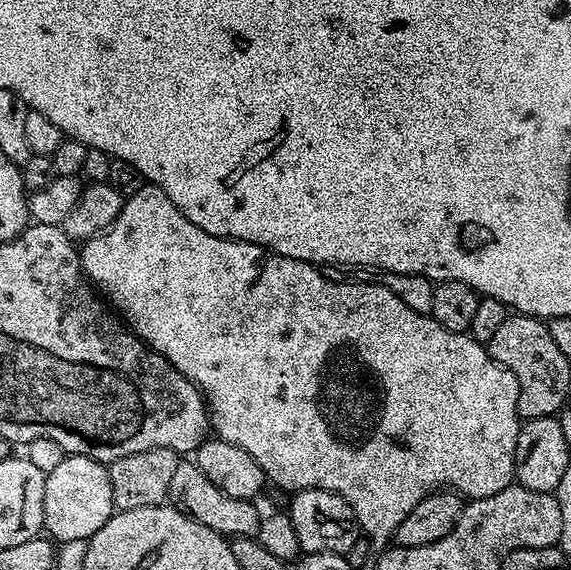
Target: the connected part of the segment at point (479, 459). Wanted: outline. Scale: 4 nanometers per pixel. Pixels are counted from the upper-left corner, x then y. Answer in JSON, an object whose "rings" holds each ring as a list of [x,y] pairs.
{"rings":[[[148,183],[142,184],[135,195],[124,198],[121,214],[103,232],[84,242],[79,252],[86,278],[104,294],[107,301],[109,296],[108,304],[114,305],[112,308],[120,314],[124,324],[200,389],[209,410],[212,432],[220,440],[243,447],[243,451],[259,463],[270,486],[278,485],[288,491],[322,489],[339,495],[349,504],[351,511],[355,511],[360,532],[370,542],[385,541],[388,537],[390,540],[396,534],[399,523],[407,519],[411,507],[433,493],[456,491],[462,498],[476,499],[495,495],[514,484],[515,447],[523,424],[523,419],[517,414],[519,383],[515,375],[503,368],[482,342],[468,333],[447,331],[430,314],[411,311],[411,307],[407,307],[407,303],[403,303],[403,299],[399,299],[399,295],[391,292],[386,285],[368,285],[365,281],[352,279],[323,279],[320,268],[308,265],[306,261],[272,253],[250,241],[211,235],[203,231],[203,227],[195,227],[195,223],[191,223],[191,219],[184,217],[179,207],[167,199],[164,191]]]}

